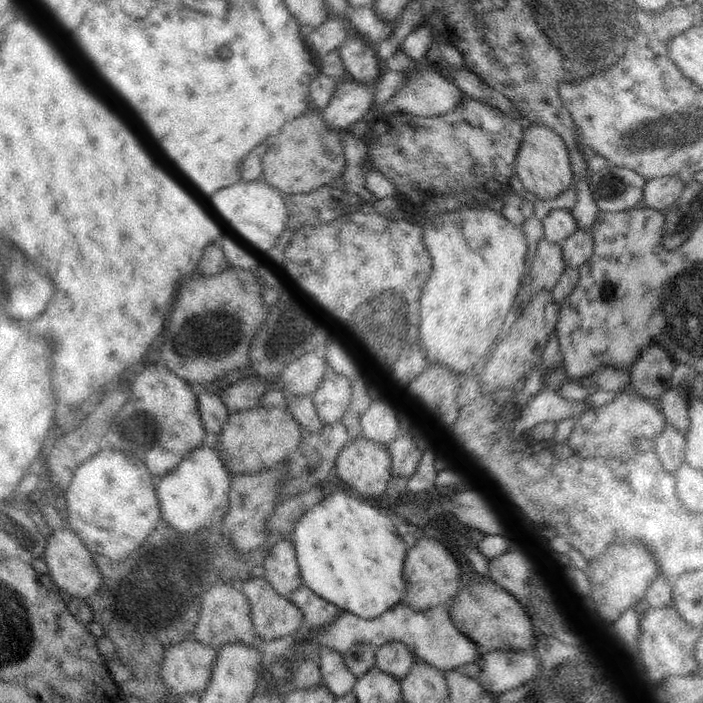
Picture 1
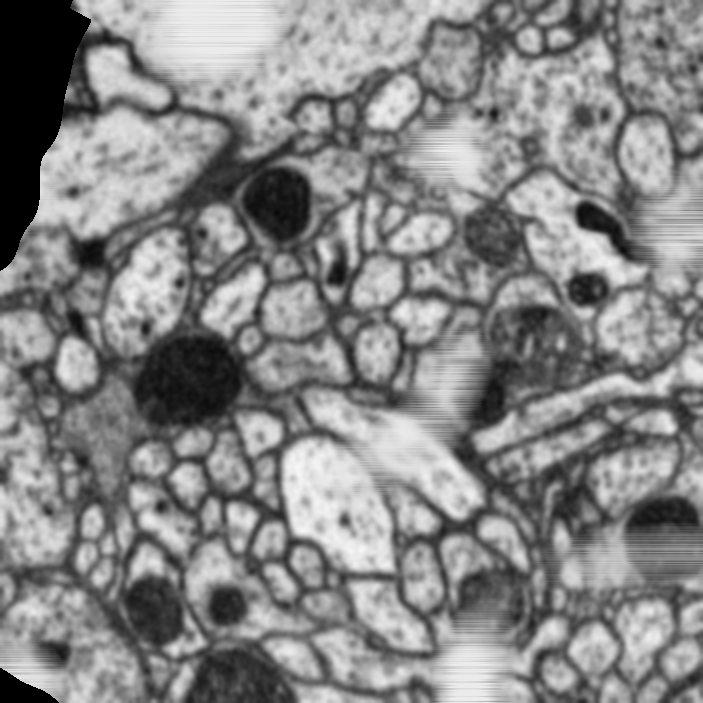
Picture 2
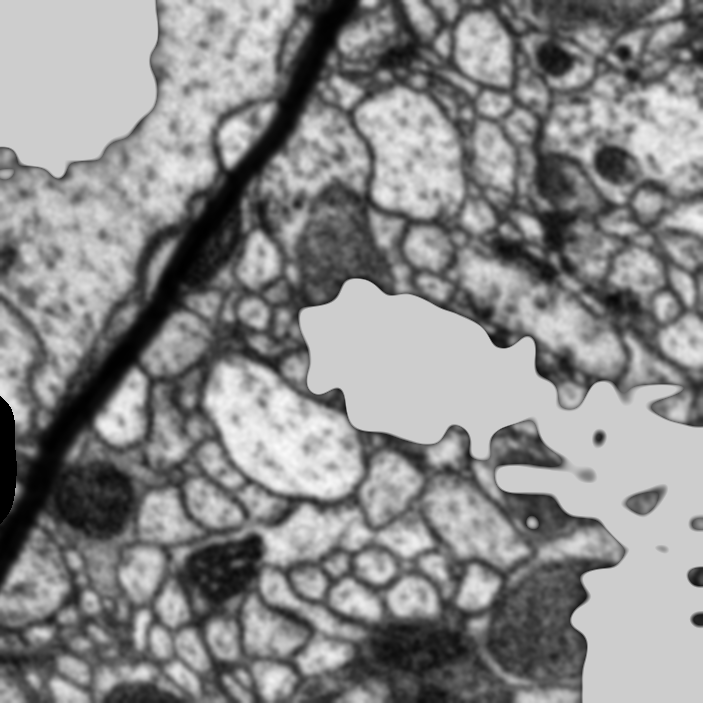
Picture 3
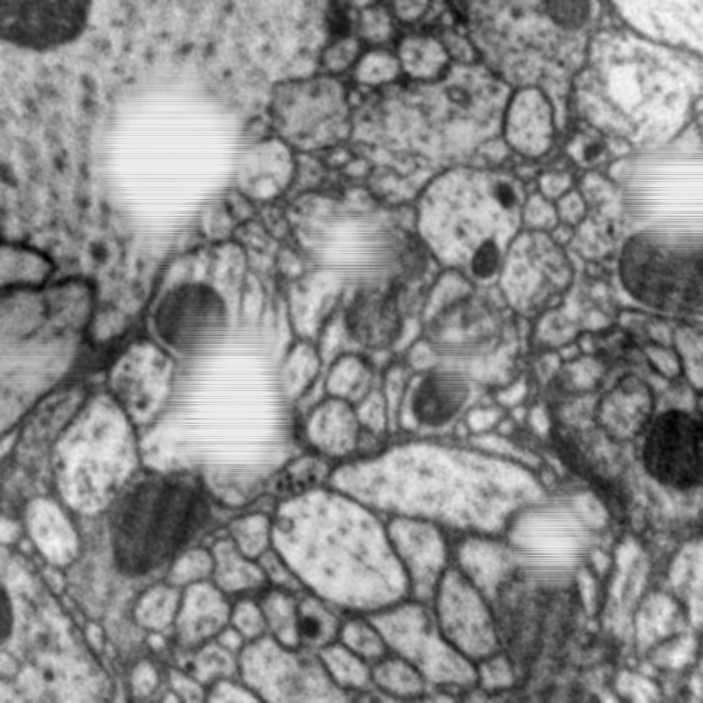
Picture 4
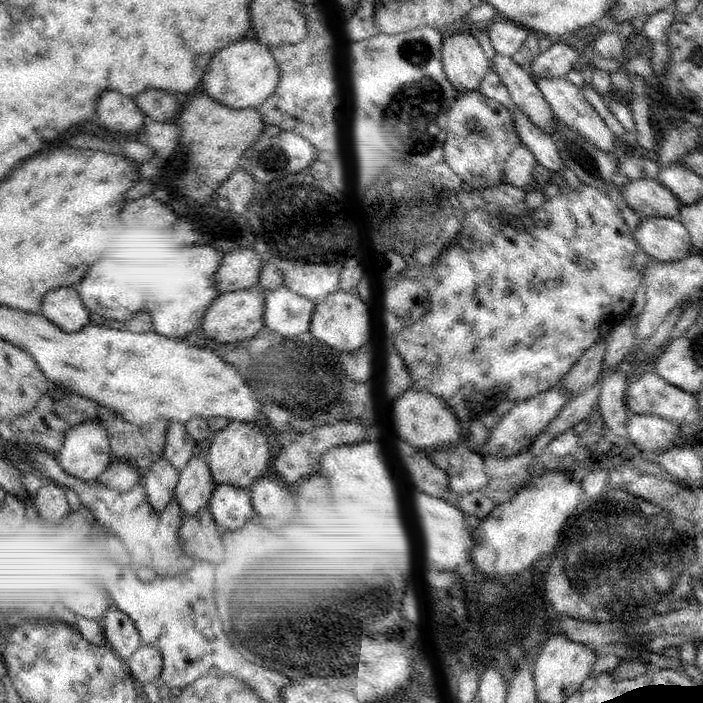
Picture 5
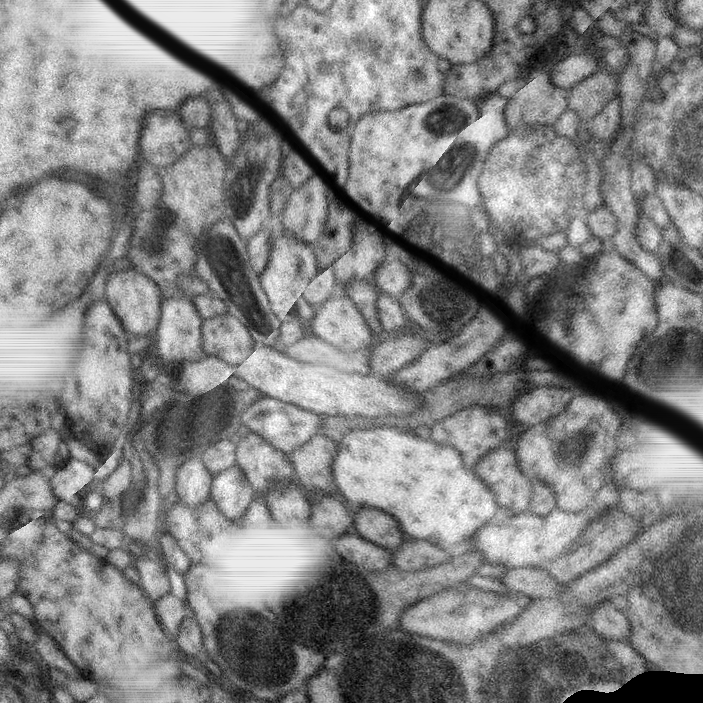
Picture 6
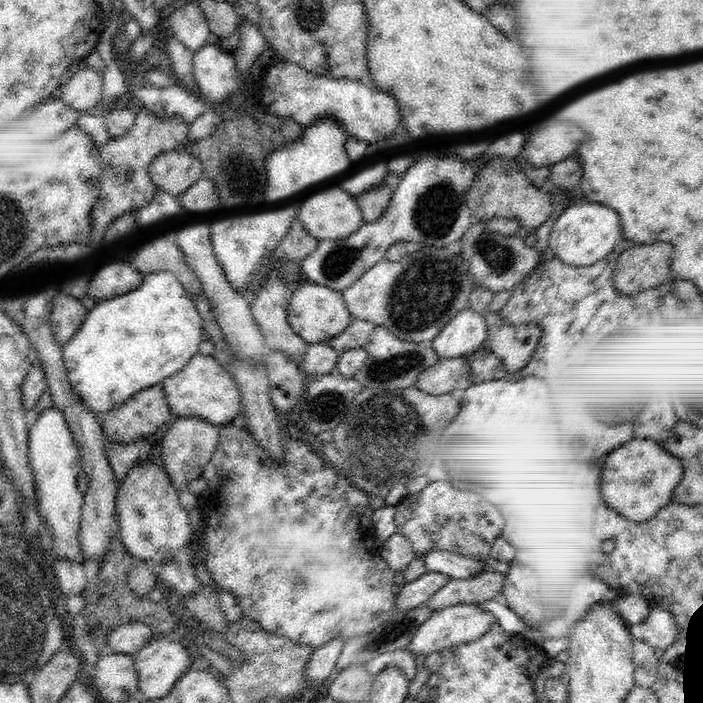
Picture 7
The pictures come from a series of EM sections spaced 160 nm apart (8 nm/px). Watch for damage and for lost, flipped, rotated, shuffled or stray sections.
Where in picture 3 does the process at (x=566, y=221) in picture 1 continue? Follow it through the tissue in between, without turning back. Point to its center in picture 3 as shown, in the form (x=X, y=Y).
(x=493, y=105)

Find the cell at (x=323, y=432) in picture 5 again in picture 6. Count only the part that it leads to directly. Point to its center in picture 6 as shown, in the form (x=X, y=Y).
(x=312, y=461)

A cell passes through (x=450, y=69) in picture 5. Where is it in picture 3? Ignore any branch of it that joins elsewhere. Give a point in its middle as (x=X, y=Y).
(x=494, y=164)

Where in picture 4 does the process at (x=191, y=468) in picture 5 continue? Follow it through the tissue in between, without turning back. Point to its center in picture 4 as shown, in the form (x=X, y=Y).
(x=204, y=613)

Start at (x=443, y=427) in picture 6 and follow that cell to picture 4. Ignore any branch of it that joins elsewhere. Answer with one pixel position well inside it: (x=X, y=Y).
(x=423, y=548)

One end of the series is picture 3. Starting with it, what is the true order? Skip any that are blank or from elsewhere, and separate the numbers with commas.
3, 1, 4, 2, 6, 7, 5

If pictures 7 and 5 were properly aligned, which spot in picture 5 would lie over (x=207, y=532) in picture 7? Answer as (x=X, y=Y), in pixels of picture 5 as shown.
(x=512, y=386)

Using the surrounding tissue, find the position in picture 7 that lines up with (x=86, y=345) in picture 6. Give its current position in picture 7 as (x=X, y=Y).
(x=344, y=86)

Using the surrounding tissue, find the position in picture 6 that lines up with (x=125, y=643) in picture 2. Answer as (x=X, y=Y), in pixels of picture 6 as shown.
(x=246, y=694)

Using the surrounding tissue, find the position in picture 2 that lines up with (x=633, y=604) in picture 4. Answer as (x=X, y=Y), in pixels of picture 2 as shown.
(x=565, y=634)

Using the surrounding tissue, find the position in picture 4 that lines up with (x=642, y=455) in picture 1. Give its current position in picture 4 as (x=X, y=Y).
(x=646, y=388)

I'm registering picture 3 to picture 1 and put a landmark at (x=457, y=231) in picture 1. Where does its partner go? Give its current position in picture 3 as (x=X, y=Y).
(x=389, y=109)

